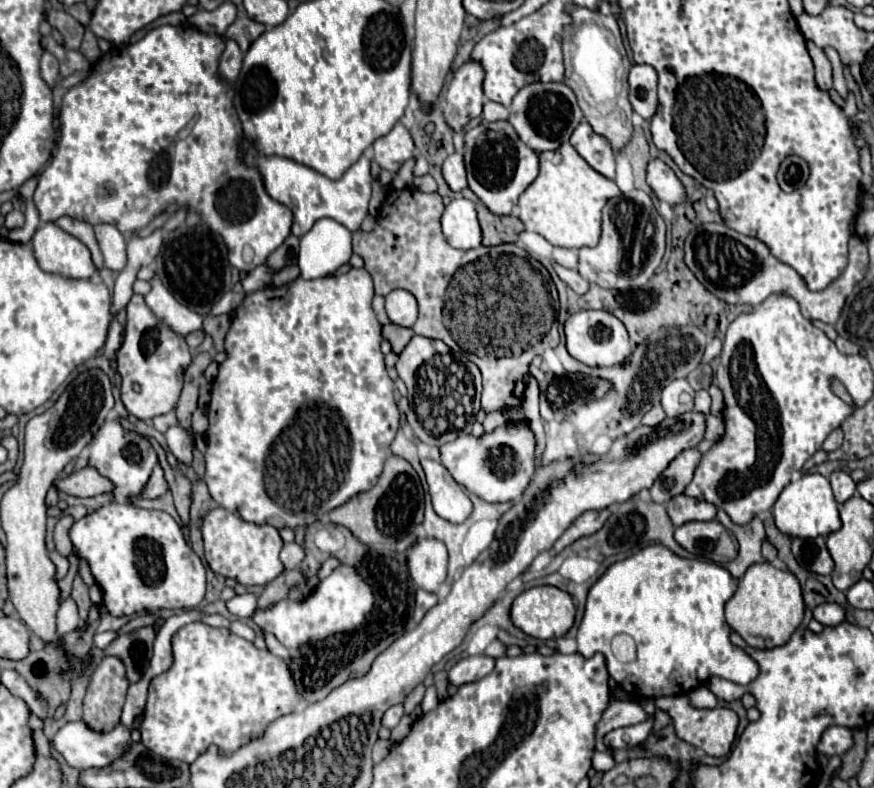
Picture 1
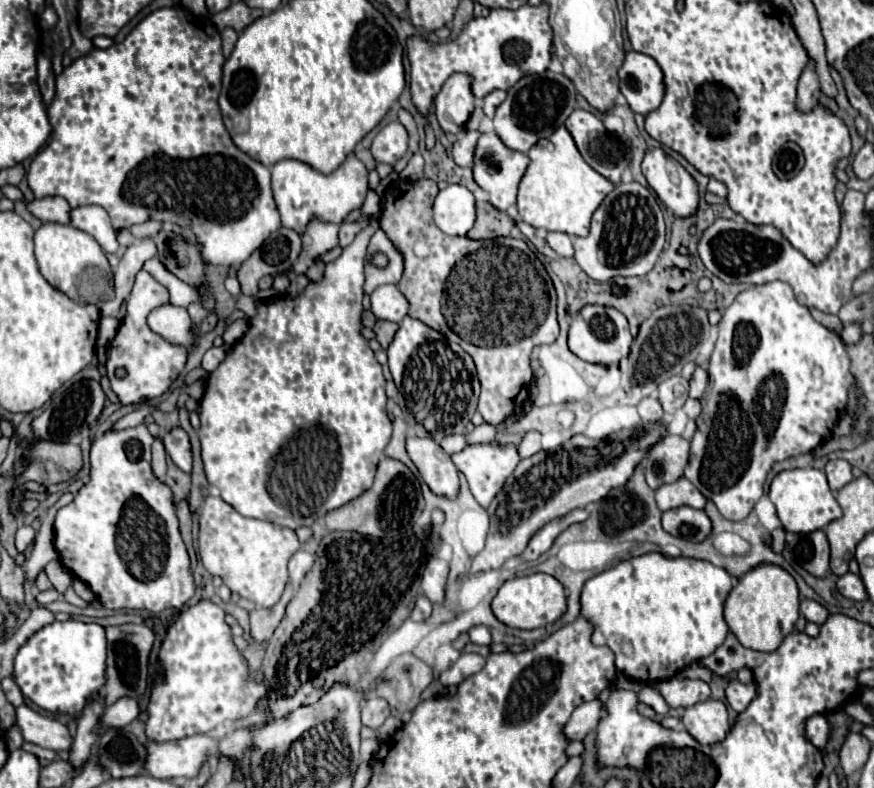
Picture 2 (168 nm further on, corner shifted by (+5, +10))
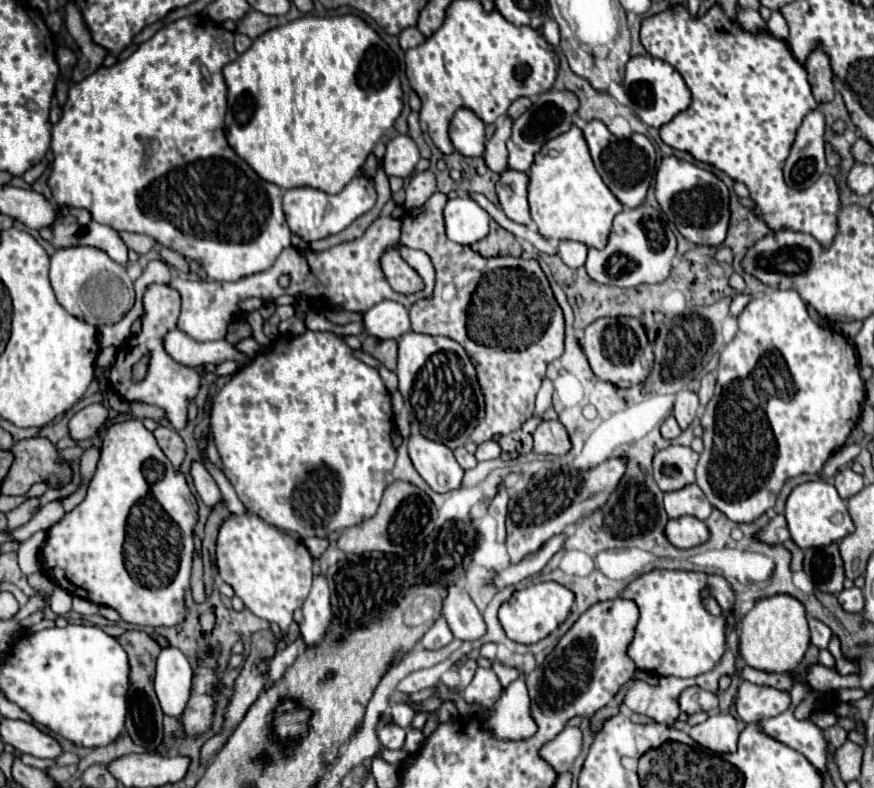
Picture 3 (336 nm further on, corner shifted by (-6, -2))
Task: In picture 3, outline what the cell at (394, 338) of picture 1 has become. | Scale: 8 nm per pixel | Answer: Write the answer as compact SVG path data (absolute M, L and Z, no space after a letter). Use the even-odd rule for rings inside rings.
M365 335L363 339L365 353L379 359L389 371L395 371L397 367L397 341L395 339L375 339L373 335Z

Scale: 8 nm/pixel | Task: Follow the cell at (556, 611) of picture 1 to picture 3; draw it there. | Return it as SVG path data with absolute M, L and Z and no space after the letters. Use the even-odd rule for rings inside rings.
M547 581L547 583L537 583L529 589L521 589L515 591L511 595L511 599L507 603L501 605L499 609L499 621L501 627L505 631L505 635L511 641L517 643L537 643L541 639L545 639L549 633L553 633L569 615L571 605L575 599L571 599L571 591L555 581Z

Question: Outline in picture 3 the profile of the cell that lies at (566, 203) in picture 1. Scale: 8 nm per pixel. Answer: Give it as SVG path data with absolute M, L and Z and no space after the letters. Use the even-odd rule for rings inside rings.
M577 125L547 141L535 155L529 169L529 207L531 219L537 223L537 229L545 239L579 241L595 249L605 247L611 221L623 209L623 205L597 173L589 147Z

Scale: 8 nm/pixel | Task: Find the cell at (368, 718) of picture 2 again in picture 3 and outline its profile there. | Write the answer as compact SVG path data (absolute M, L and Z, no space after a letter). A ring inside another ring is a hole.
M385 723L379 727L377 731L377 737L379 737L379 743L385 747L385 749L401 749L403 743L405 743L405 729L401 729L399 725L395 723Z

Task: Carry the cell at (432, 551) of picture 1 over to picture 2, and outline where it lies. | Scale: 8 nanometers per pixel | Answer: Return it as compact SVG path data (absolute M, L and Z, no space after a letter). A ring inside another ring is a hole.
M432 557L426 563L424 575L422 575L422 593L432 601L442 605L444 603L444 595L446 595L446 579L448 579L448 563Z

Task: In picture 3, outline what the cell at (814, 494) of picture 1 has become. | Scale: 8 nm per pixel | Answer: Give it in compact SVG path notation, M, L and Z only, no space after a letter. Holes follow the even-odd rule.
M809 481L797 485L785 505L785 519L791 531L791 539L801 547L827 547L835 541L841 541L845 535L853 533L853 521L849 517L845 501L837 495L835 487L827 481Z

